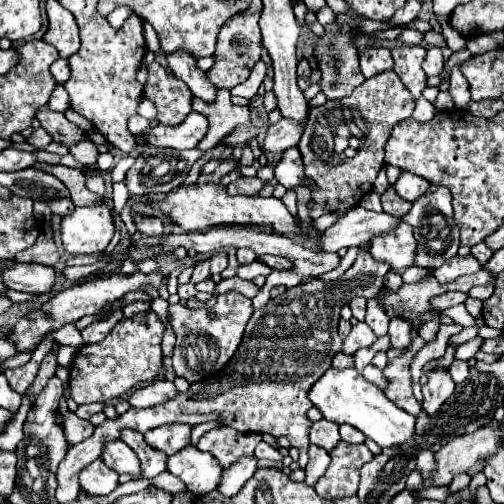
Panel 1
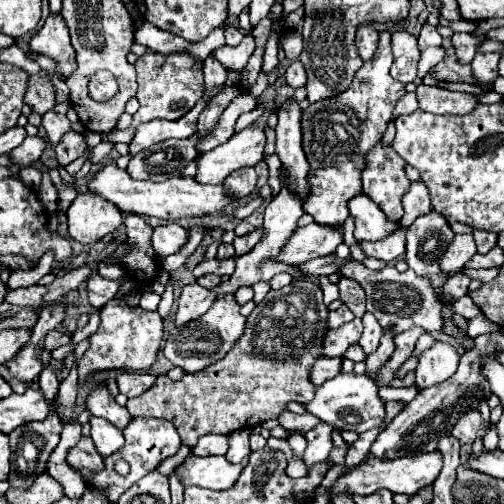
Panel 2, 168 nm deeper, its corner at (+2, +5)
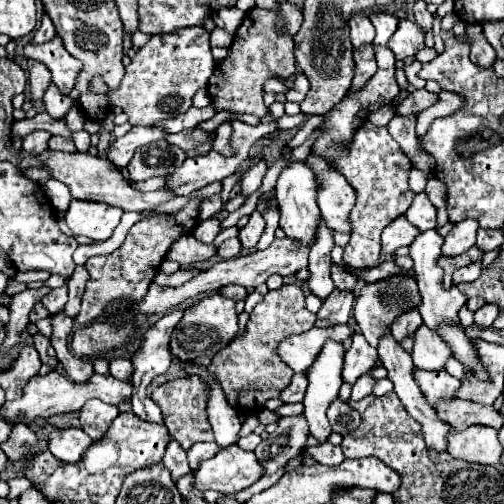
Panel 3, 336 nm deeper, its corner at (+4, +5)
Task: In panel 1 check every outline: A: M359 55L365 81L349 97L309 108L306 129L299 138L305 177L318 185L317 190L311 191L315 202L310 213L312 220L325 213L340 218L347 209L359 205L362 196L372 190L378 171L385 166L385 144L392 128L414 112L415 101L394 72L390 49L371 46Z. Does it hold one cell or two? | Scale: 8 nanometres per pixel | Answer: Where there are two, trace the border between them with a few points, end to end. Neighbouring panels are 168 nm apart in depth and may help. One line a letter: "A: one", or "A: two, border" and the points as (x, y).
A: two, border (393, 70), (378, 72), (365, 79)

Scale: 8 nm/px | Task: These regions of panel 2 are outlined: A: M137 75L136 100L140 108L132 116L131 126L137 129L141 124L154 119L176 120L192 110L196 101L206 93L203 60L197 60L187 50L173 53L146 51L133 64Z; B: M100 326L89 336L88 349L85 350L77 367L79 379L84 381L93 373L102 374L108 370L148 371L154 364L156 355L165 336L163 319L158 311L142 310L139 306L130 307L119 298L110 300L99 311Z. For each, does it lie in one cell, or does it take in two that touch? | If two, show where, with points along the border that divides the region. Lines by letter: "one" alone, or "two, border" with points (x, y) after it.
A: one
B: one

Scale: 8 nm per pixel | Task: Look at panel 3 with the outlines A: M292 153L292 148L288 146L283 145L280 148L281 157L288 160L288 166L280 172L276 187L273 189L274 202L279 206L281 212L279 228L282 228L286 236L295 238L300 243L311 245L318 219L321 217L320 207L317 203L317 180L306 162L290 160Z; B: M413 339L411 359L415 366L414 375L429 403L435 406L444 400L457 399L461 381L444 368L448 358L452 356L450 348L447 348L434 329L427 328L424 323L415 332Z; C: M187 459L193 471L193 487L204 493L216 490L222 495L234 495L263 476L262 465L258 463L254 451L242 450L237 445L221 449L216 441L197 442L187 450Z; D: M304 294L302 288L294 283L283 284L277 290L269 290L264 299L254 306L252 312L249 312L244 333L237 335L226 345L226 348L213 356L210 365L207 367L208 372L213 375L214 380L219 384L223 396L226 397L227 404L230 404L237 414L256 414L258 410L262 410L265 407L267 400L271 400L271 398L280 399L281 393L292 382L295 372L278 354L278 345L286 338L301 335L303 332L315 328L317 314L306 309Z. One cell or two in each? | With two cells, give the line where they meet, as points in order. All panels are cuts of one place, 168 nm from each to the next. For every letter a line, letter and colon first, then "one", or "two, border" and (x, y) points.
A: one
B: two, border (414, 367), (422, 370), (444, 370)
C: two, border (220, 448), (212, 457), (205, 459), (194, 471)
D: one

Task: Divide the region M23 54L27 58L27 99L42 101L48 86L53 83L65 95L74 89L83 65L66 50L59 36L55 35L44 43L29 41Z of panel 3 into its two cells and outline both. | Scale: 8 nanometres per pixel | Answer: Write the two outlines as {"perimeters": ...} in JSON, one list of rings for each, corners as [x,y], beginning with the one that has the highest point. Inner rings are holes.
{"perimeters":[[[[55,35],[44,43],[29,41],[24,46],[23,54],[27,59],[37,60],[49,68],[52,83],[62,94],[68,95],[74,89],[76,77],[83,65],[66,50],[59,36]]],[[[27,59],[27,99],[31,101],[43,100],[48,86],[52,83],[49,68],[37,60]]]]}

